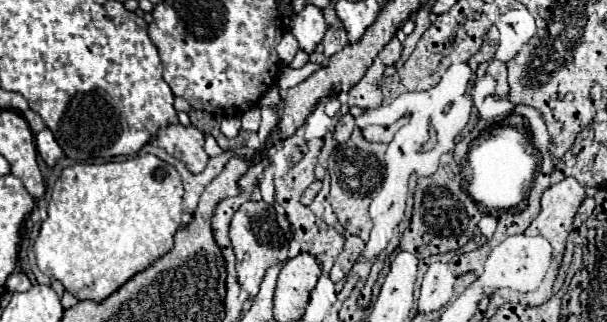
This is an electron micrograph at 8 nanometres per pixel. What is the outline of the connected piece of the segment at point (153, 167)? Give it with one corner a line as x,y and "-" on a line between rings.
155,154
129,157
122,162
67,166
53,186
47,210
49,216
41,224
39,236
33,244
37,266
49,278
57,278
65,290
73,292
79,300
101,302
131,276
145,270
151,262
173,248
173,236
181,226
181,200
183,184
179,172

